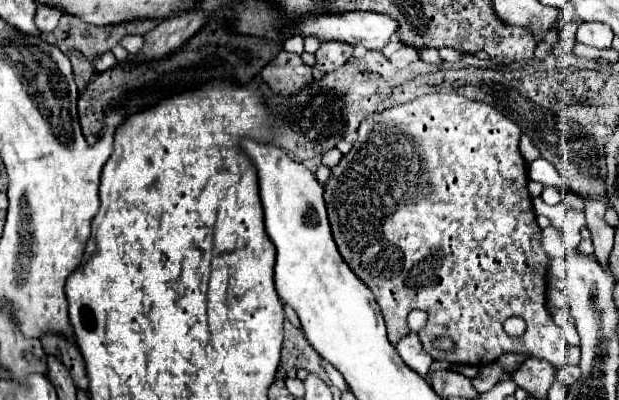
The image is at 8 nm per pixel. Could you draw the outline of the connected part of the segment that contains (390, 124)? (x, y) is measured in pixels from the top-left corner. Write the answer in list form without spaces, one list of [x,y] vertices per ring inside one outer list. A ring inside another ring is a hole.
[[[423,94],[411,102],[393,106],[383,112],[375,112],[367,120],[361,122],[359,126],[359,138],[355,140],[353,148],[349,154],[341,158],[337,166],[331,168],[331,176],[325,184],[325,204],[327,204],[327,214],[329,214],[329,224],[333,230],[335,244],[339,248],[339,254],[347,262],[347,266],[353,270],[353,274],[375,294],[375,300],[383,312],[385,324],[387,324],[387,338],[391,344],[397,344],[401,338],[409,334],[407,328],[407,314],[413,308],[425,310],[429,314],[429,320],[425,328],[419,332],[419,340],[425,348],[425,352],[433,360],[447,360],[451,364],[461,364],[461,366],[477,366],[483,368],[487,364],[493,364],[499,354],[505,352],[515,352],[515,354],[525,354],[531,358],[541,358],[553,364],[555,368],[561,366],[579,366],[579,346],[571,346],[563,340],[551,312],[545,306],[545,296],[547,296],[547,254],[539,246],[539,226],[535,220],[535,210],[533,210],[533,198],[527,190],[527,172],[525,172],[525,160],[521,158],[519,152],[519,138],[521,130],[517,124],[513,124],[509,118],[505,118],[499,110],[495,110],[489,104],[473,102],[455,94]],[[511,316],[519,316],[525,320],[527,330],[523,336],[507,336],[503,330],[503,322]],[[437,336],[449,336],[455,340],[455,350],[453,352],[441,352],[435,350],[433,338]]]

